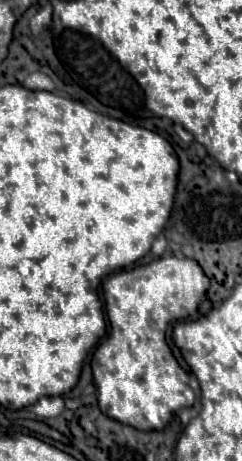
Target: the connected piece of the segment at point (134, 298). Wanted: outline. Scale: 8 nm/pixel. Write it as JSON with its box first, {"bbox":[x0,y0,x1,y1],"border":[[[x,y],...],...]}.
{"bbox":[92,256,208,430],"border":[[[164,256],[148,266],[120,270],[104,280],[102,288],[110,332],[94,352],[92,372],[100,410],[108,418],[136,430],[164,430],[174,414],[194,404],[190,378],[166,344],[166,330],[172,320],[192,318],[198,312],[208,284],[196,262],[176,256]]]}

